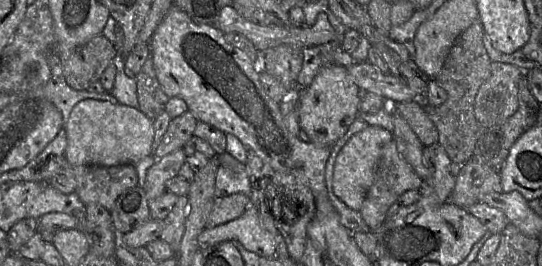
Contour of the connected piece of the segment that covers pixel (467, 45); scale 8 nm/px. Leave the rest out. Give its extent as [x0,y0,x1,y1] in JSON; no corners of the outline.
[423,20,490,165]

